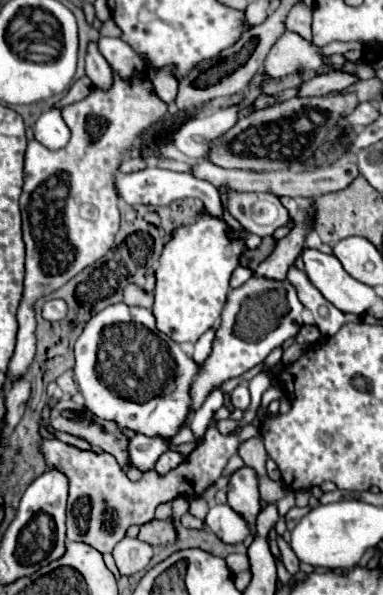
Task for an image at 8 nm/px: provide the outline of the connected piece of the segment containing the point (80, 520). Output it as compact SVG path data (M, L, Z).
M218 409L208 423L204 435L200 437L196 449L166 475L160 475L156 469L150 469L142 475L140 481L132 483L116 465L112 455L98 453L92 449L80 449L70 443L62 443L58 439L44 441L42 453L52 457L52 465L60 467L68 475L70 481L70 497L68 497L68 519L66 519L66 537L68 541L82 541L96 551L110 553L114 545L126 537L128 527L146 525L154 521L156 507L162 503L170 503L176 497L200 497L206 487L216 483L220 471L226 467L228 459L238 449L238 437L222 435L216 427L222 419L242 419L244 413L238 409Z

